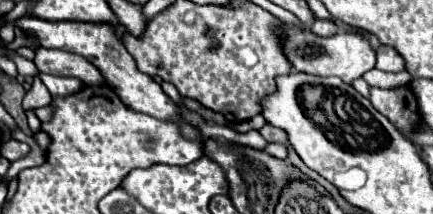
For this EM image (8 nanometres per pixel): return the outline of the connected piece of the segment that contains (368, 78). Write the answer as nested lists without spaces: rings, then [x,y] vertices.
[[[370,69],[362,75],[362,79],[372,85],[372,87],[396,87],[396,85],[402,85],[402,83],[410,83],[410,75],[406,71],[402,73],[388,73],[388,71],[380,71],[380,69]]]

